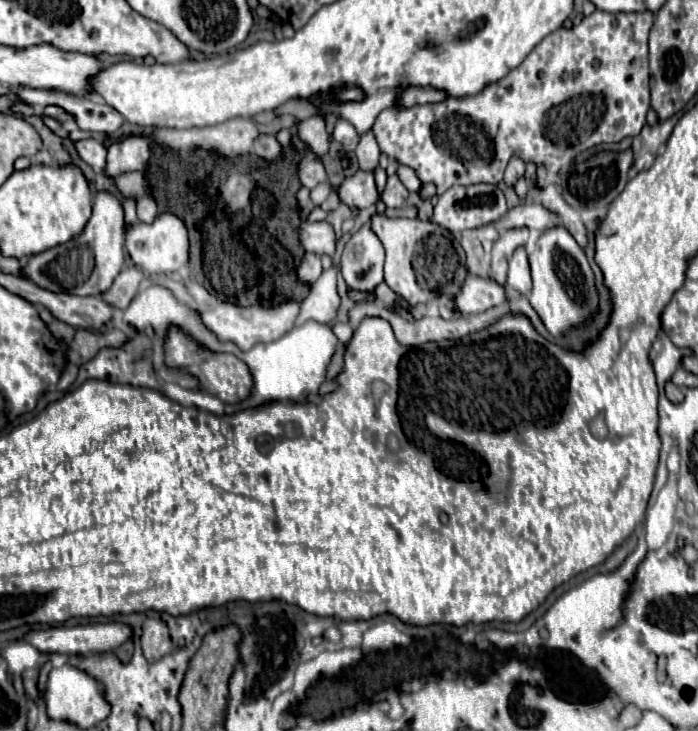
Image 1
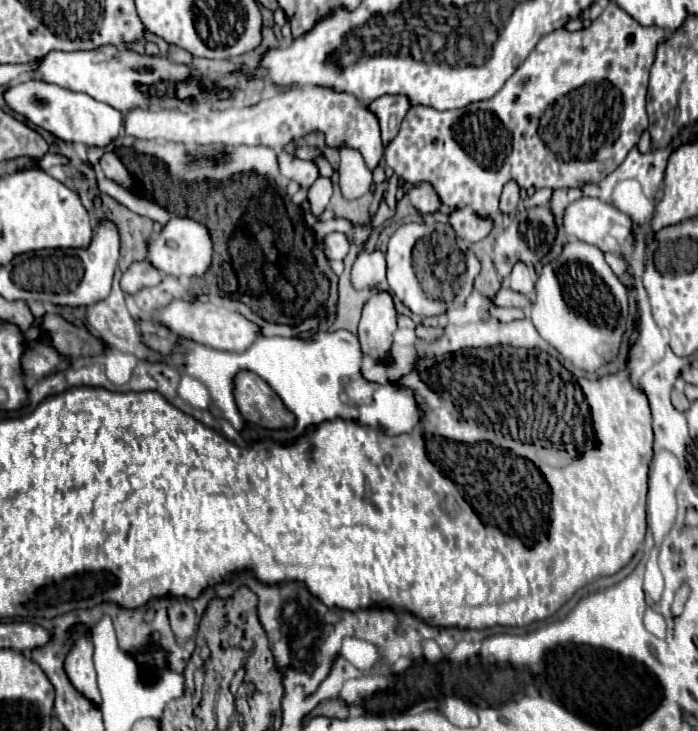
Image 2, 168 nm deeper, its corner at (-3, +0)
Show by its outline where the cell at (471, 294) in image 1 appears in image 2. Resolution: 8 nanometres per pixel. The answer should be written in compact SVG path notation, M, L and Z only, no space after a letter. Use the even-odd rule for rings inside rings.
M509 287L499 289L499 293L495 295L493 303L495 303L497 307L521 307L521 309L525 309L525 307L531 305L531 301L529 301L525 295L515 293L515 291L511 291Z

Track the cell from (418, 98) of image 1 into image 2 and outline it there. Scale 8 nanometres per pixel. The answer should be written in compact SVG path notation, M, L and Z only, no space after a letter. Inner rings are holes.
M381 95L379 99L369 103L369 111L379 121L385 147L395 139L401 125L401 115L405 115L407 109L409 109L409 101L403 95Z

